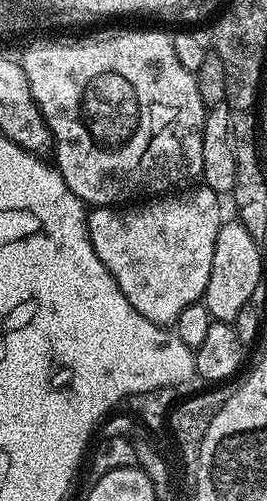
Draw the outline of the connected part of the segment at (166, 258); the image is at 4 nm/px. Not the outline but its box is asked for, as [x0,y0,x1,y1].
[86,187,221,327]

